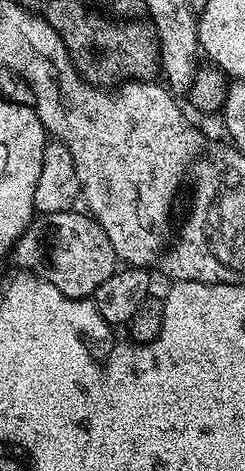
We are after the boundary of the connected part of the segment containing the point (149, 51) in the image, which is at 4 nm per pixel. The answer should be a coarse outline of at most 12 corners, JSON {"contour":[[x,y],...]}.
{"contour":[[151,24],[56,25],[80,77],[146,81],[160,42]]}

